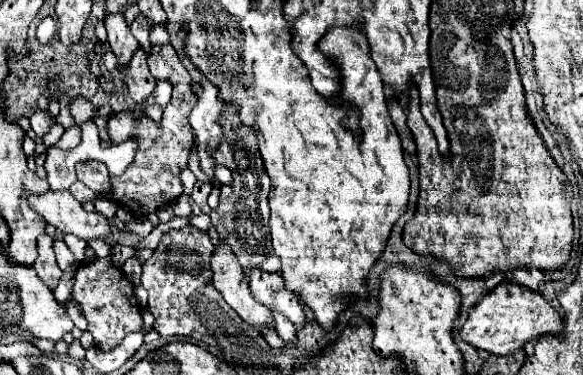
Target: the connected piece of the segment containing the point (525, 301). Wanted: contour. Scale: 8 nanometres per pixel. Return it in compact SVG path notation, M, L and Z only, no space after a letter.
M503 282L479 300L479 304L471 310L467 322L463 324L459 336L463 342L479 350L507 356L523 348L535 336L561 336L563 328L563 318L539 292L521 288L511 282Z

